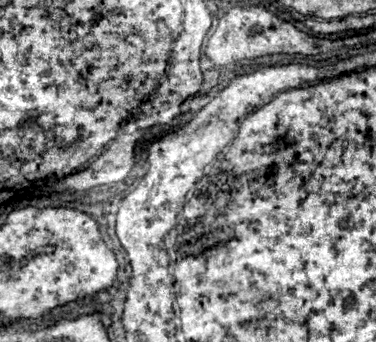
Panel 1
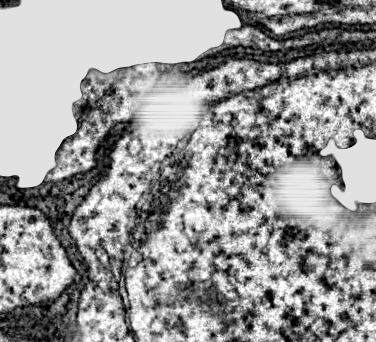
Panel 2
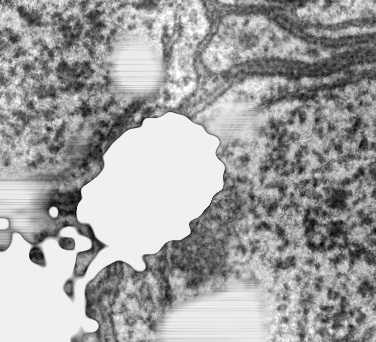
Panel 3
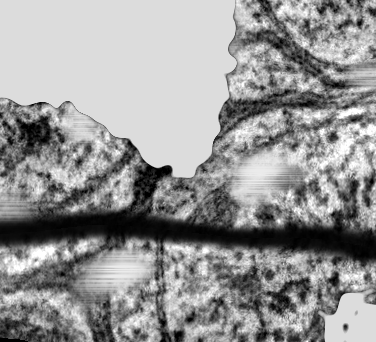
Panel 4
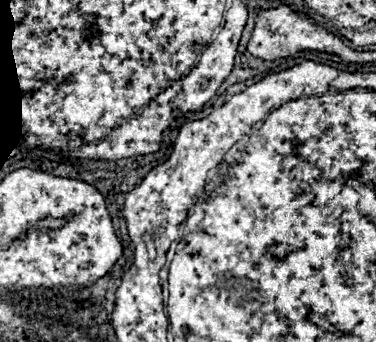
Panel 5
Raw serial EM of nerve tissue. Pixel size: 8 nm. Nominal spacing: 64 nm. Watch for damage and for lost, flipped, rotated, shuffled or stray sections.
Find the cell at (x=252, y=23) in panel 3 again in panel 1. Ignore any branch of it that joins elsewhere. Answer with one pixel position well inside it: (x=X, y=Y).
(x=244, y=33)

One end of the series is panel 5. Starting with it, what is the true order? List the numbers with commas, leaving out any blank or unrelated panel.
5, 2, 4, 1, 3

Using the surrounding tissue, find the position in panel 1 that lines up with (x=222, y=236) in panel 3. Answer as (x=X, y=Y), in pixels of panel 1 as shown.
(x=228, y=230)

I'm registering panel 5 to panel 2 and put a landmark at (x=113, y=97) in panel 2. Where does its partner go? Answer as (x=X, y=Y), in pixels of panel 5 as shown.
(x=181, y=83)

